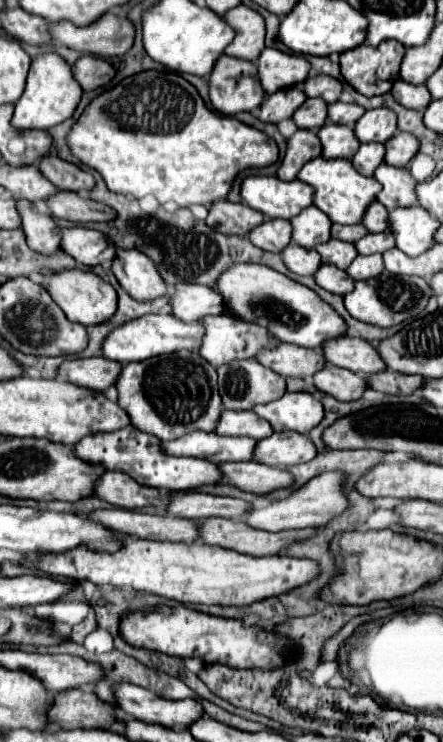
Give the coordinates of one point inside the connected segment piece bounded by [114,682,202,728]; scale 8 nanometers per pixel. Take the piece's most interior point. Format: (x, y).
(138, 702)

